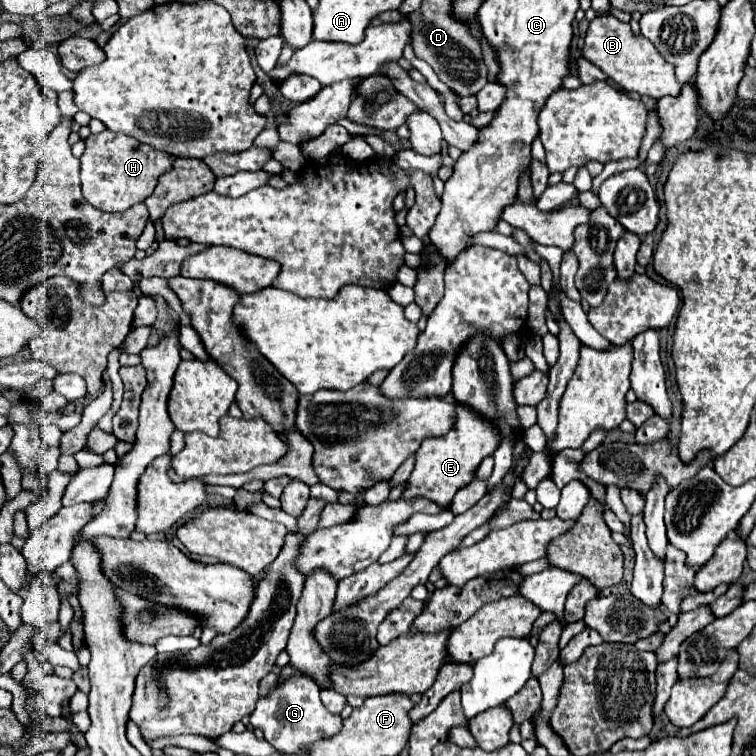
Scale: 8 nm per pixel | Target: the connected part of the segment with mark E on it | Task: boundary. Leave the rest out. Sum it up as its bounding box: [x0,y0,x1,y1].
[402,404,500,508]

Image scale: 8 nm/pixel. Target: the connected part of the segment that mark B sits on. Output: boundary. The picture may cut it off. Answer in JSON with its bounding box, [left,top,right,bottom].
[582,16,682,100]

